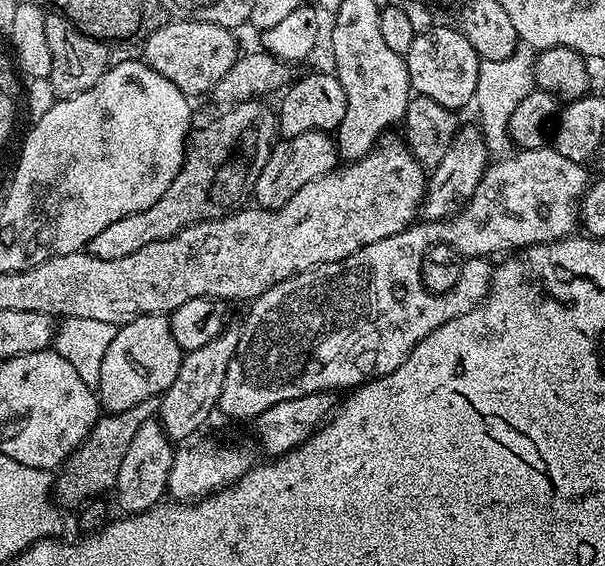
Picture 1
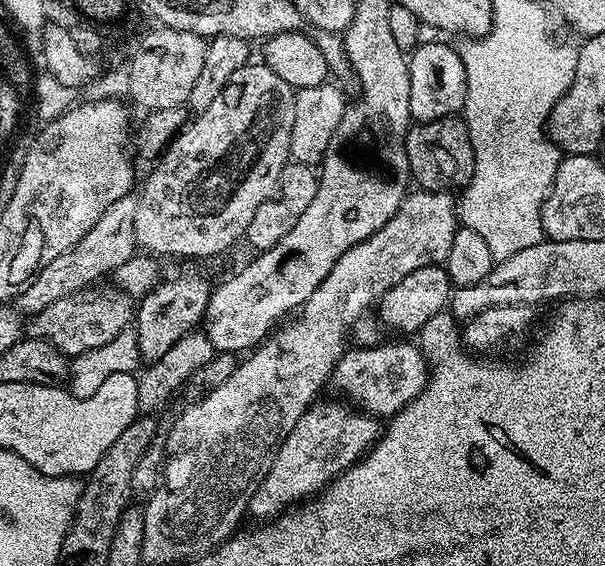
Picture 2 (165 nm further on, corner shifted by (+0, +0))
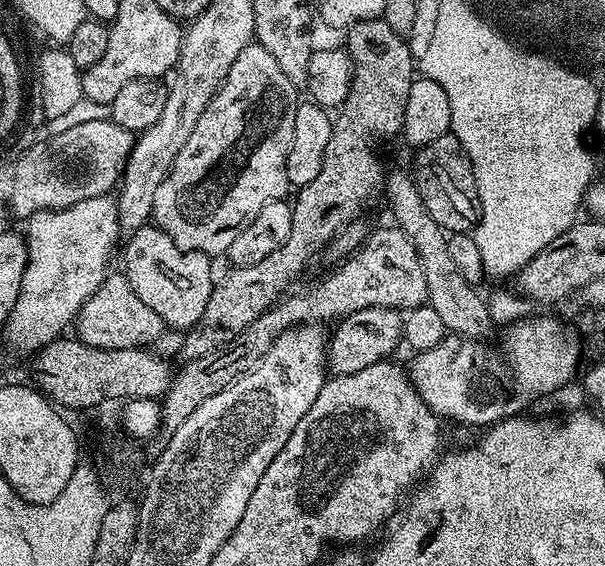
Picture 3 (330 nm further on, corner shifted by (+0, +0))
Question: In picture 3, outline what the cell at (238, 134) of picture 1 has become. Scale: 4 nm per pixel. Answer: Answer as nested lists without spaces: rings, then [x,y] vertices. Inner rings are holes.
[[[250,43],[230,66],[230,74],[221,82],[210,106],[202,110],[194,134],[186,141],[186,146],[178,150],[174,166],[162,178],[158,194],[154,194],[152,220],[161,228],[183,252],[203,252],[209,258],[227,253],[230,242],[246,230],[258,218],[258,210],[269,200],[285,199],[290,192],[286,178],[286,158],[290,142],[294,138],[294,114],[298,103],[297,85],[282,74],[282,66],[274,62],[270,50],[258,43]]]

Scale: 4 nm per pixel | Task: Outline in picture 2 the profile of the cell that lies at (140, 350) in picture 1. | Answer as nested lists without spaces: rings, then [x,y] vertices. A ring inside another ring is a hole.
[[[176,276],[173,280],[161,279],[152,291],[148,292],[134,312],[134,327],[140,355],[145,361],[153,362],[162,358],[178,338],[193,331],[203,321],[208,305],[210,284],[200,276]]]

